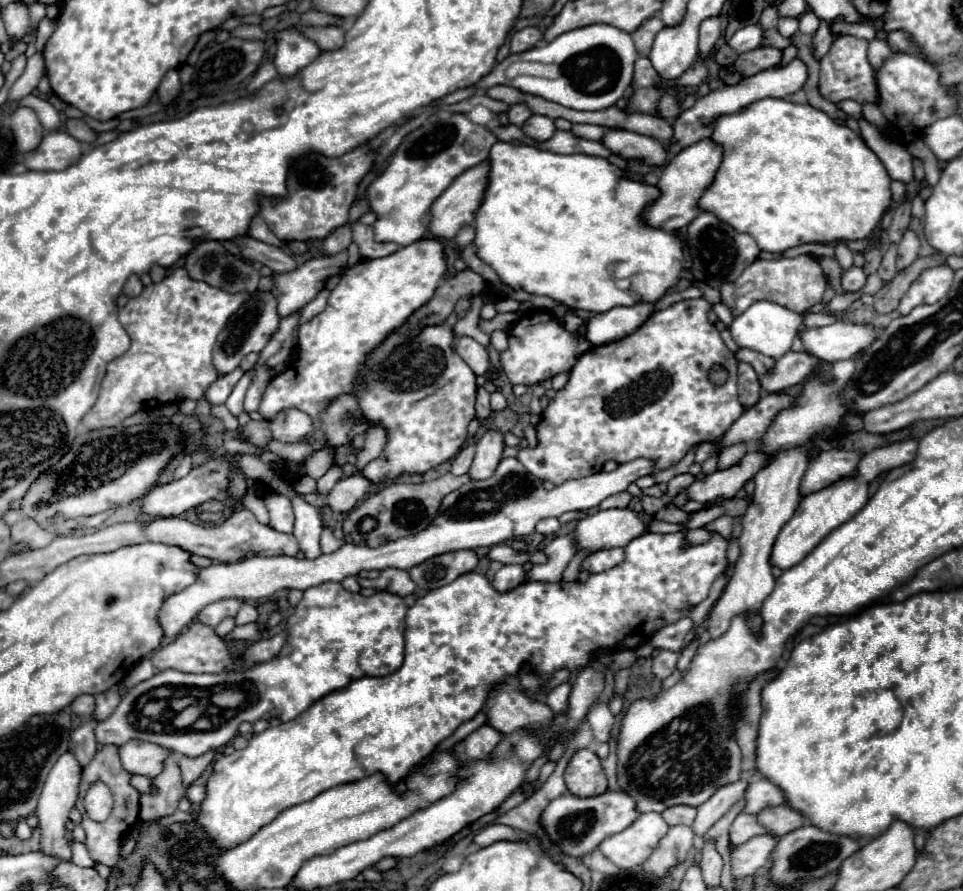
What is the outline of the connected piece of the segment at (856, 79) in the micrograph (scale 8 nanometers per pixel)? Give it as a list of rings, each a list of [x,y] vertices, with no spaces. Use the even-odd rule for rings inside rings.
[[[838,36],[834,40],[830,52],[820,60],[820,94],[832,102],[842,100],[856,100],[858,104],[878,102],[876,78],[868,62],[868,40],[852,36]]]

